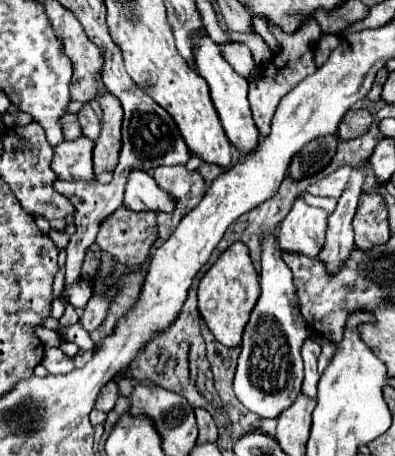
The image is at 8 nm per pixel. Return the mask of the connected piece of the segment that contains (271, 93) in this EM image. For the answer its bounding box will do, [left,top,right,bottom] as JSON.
[249,17,321,135]

